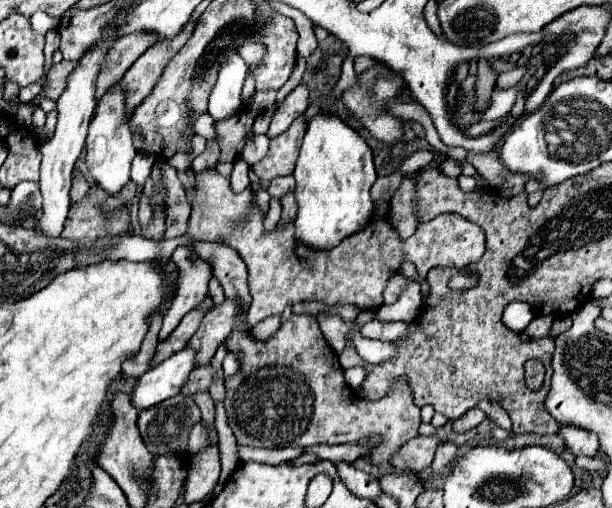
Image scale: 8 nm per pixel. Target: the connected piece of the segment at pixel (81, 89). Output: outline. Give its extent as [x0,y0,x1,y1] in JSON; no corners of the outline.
[40,41,114,237]

